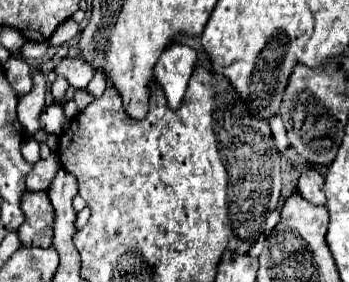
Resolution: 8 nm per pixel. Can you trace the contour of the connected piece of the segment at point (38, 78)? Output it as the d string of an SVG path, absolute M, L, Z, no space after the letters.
M39 73L39 75L35 75L35 89L19 99L17 113L19 113L19 121L25 127L27 135L35 135L41 129L39 115L45 107L45 91L47 91L45 77Z

